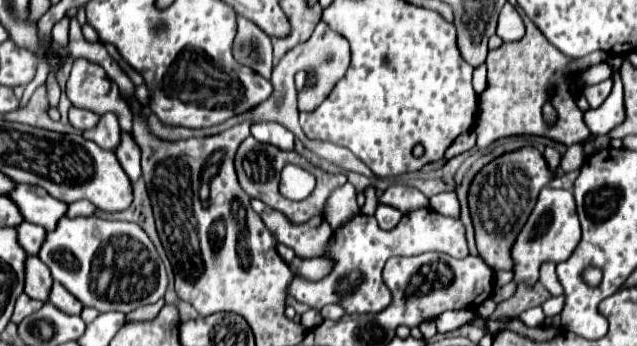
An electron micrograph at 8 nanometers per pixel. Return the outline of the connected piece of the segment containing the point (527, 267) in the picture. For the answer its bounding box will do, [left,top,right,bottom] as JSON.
[513,187,581,283]

